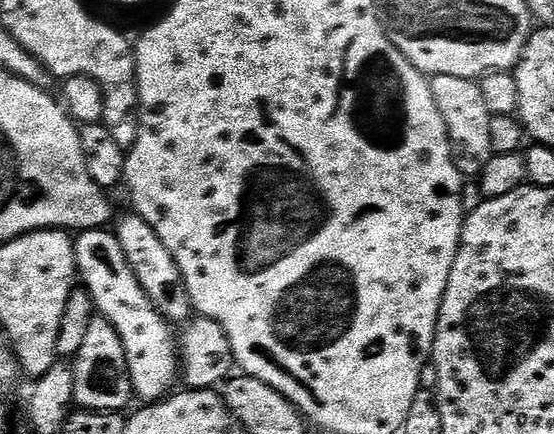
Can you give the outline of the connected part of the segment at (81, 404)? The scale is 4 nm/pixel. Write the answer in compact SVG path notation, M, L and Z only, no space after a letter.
M96 315L88 327L84 347L80 347L78 356L73 358L76 391L74 403L78 409L96 409L111 411L125 410L125 405L132 401L134 388L128 371L128 359L124 343L107 317Z

